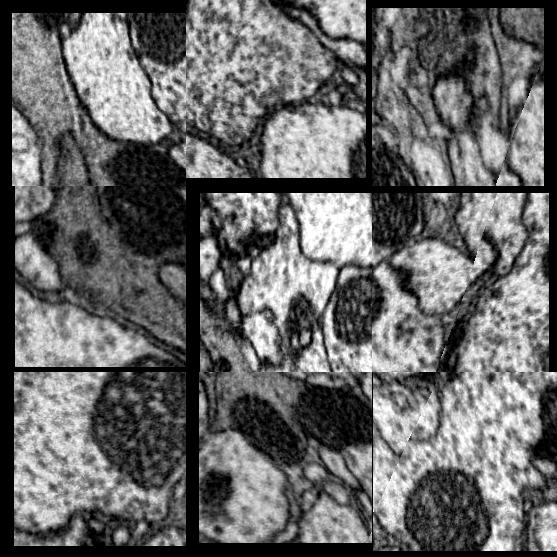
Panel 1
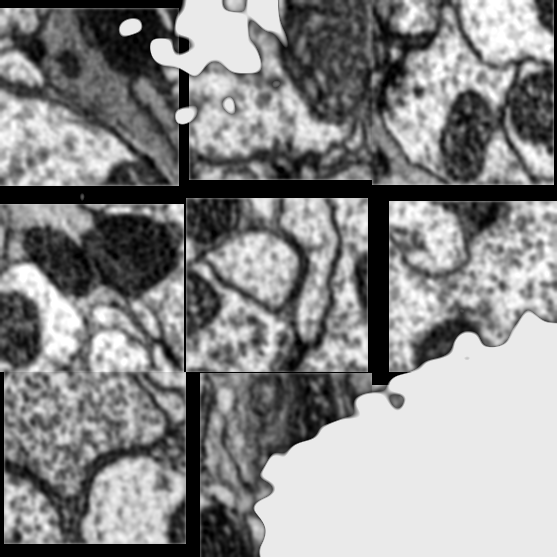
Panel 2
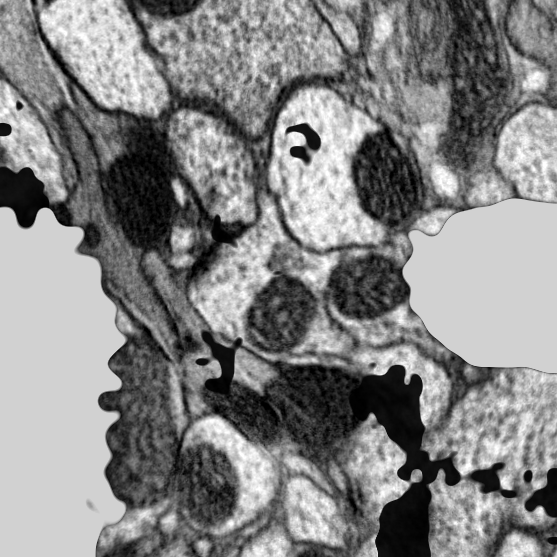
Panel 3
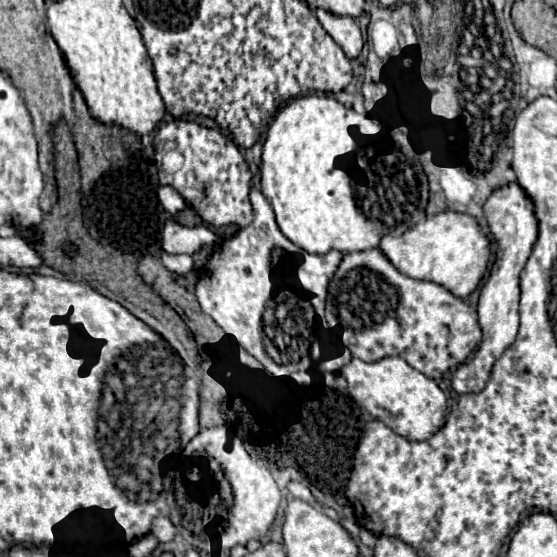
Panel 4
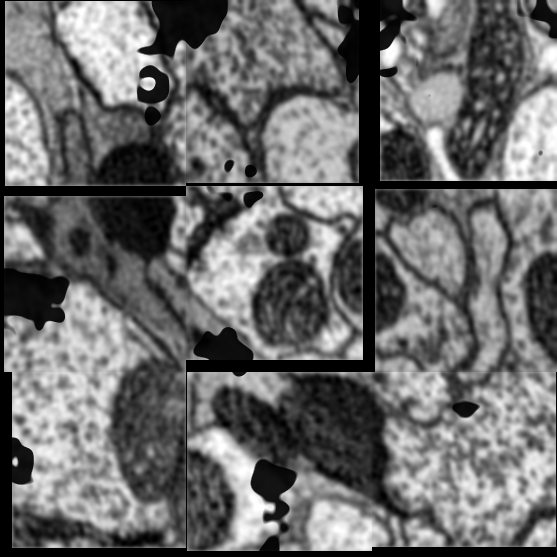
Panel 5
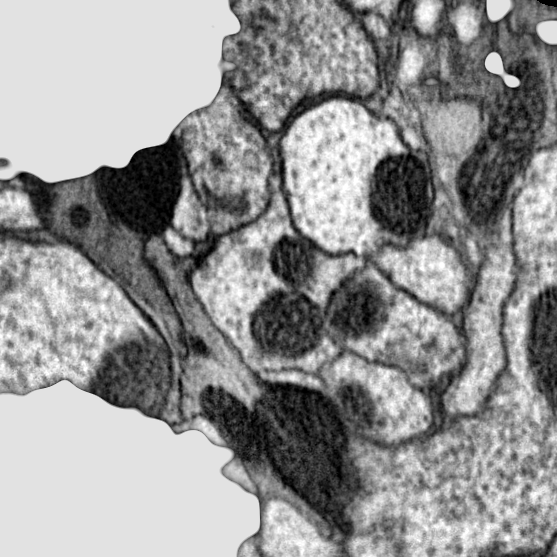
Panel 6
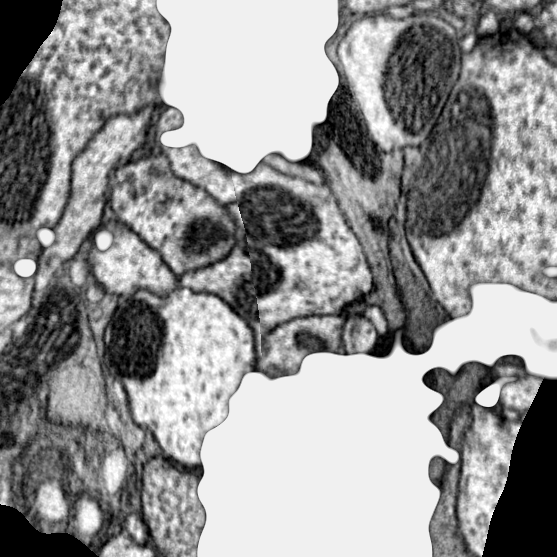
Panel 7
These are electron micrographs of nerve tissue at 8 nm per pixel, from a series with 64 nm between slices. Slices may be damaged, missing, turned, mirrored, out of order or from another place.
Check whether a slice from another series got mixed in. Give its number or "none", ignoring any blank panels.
none

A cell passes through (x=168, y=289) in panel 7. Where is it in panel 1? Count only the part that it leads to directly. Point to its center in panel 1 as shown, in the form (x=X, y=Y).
(x=446, y=279)

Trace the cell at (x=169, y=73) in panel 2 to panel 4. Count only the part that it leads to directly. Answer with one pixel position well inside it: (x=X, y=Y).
(x=177, y=241)

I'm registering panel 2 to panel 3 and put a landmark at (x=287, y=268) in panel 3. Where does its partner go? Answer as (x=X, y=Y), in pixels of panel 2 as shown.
(x=471, y=83)

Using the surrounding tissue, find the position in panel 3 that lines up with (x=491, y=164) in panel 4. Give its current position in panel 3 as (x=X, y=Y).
(x=474, y=162)

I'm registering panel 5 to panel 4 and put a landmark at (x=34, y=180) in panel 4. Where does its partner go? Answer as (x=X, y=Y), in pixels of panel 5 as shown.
(x=42, y=157)

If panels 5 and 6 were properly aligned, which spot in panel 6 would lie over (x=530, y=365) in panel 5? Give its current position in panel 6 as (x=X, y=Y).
(x=522, y=388)

